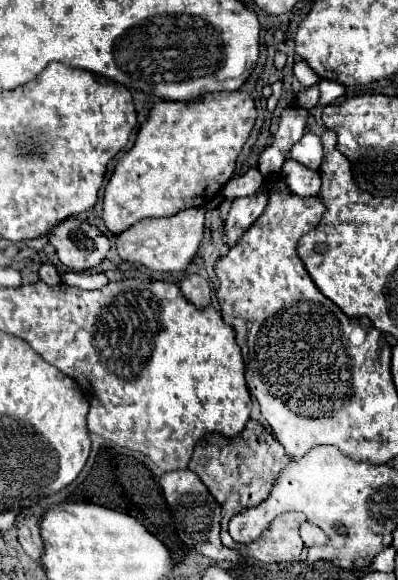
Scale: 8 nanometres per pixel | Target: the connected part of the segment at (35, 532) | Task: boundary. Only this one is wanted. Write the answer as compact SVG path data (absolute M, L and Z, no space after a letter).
M26 516L18 520L18 542L22 544L24 552L40 562L42 556L42 538L40 538L40 528L38 528L38 518L36 516Z

